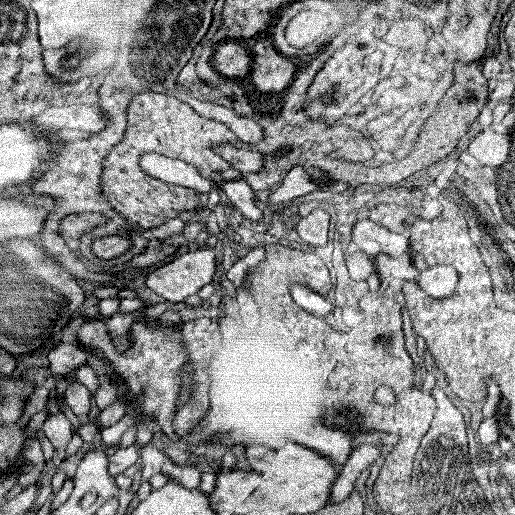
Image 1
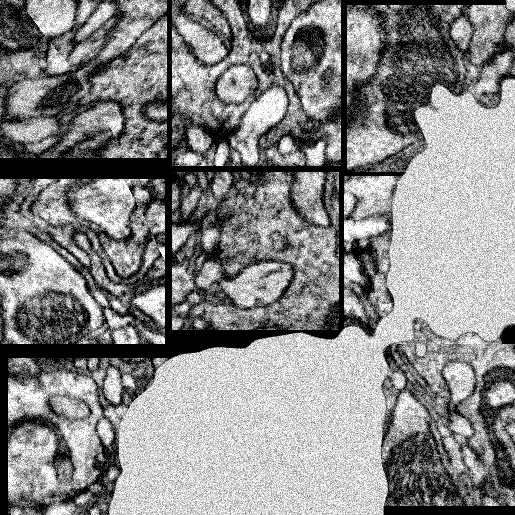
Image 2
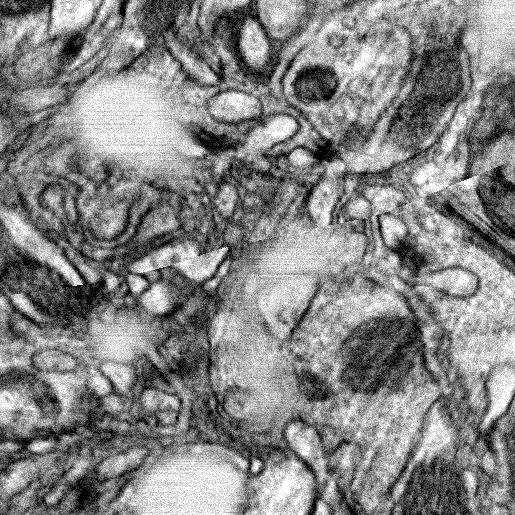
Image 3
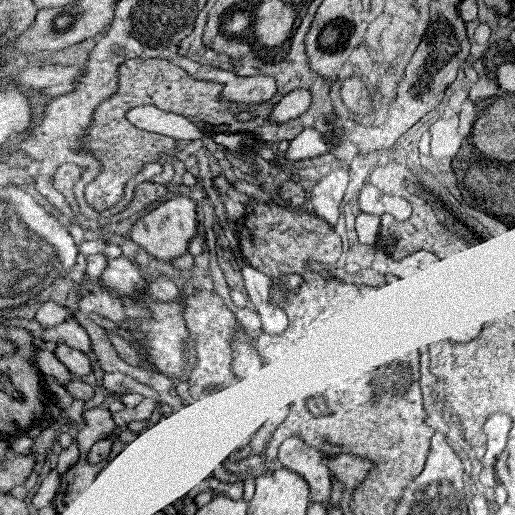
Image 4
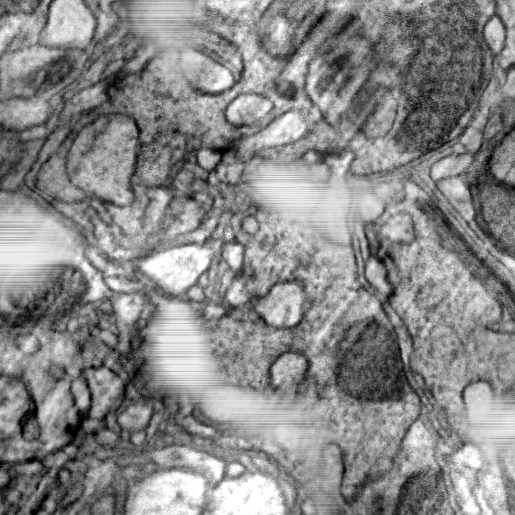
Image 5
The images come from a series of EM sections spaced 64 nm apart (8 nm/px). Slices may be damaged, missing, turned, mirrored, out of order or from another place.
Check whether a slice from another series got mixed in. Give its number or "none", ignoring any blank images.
none

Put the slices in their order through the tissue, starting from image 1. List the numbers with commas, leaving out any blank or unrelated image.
1, 4, 3, 2, 5

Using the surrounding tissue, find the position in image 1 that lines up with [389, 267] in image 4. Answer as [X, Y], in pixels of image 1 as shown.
[409, 274]

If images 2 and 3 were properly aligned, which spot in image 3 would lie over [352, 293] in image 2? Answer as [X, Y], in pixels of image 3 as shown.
[390, 288]

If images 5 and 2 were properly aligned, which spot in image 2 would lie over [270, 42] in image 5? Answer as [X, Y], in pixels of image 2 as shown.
[254, 12]

